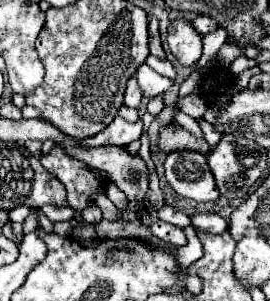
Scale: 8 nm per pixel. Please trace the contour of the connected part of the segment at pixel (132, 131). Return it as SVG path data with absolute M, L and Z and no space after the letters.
M117 116L103 132L95 134L93 138L81 140L79 144L81 144L83 148L97 148L97 146L107 145L129 146L133 140L139 140L141 132L143 132L141 120L135 122L135 124L131 124L131 122L127 122L125 118Z

